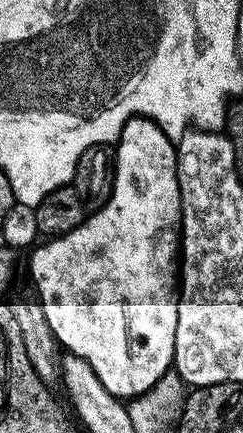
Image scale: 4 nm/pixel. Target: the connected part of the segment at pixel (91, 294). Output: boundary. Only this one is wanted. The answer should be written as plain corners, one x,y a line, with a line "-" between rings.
139,116
131,118
122,128
119,138
114,143
114,173
112,175
112,191
108,199
95,207
85,217
83,224
70,232
47,239
45,246
37,245
32,254
32,282
36,285
35,297
42,304
46,324
50,324
52,334
57,343
75,358
86,360
90,368
94,368
94,376
102,380
102,388
121,400
139,398
140,395
152,390
162,380
164,374
173,369
174,363
174,332
178,332
178,251
182,246
180,228
180,185
176,171
176,142
168,146
166,132
160,134
155,126
151,126
150,118

